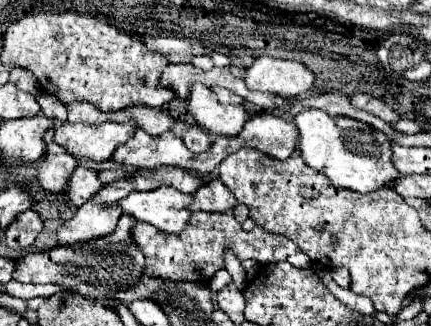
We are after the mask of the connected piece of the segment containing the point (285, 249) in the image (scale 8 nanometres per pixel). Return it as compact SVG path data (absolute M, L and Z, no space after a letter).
M195 212L191 216L189 226L181 234L169 234L157 230L151 224L137 222L133 228L133 238L139 244L145 260L147 260L147 276L169 278L169 280L189 280L189 282L207 282L217 270L223 268L223 250L231 248L239 260L253 258L261 264L269 262L289 262L295 268L305 268L311 260L285 236L271 234L263 228L255 228L245 232L241 224L235 220L233 212Z

